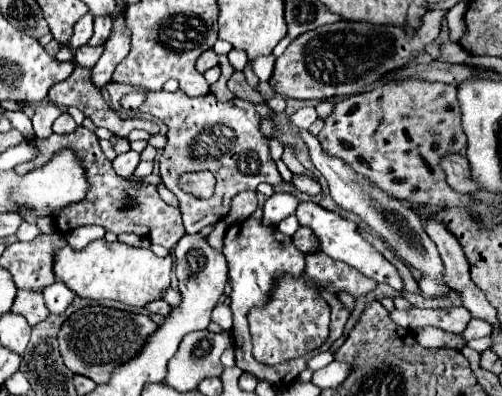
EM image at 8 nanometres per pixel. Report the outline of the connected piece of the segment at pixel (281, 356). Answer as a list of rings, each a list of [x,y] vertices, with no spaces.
[[[322,251],[306,253],[306,273],[302,273],[302,277],[278,277],[278,285],[274,287],[274,293],[270,293],[270,301],[264,307],[252,309],[248,313],[254,357],[258,361],[276,365],[286,359],[302,357],[326,341],[330,309],[326,305],[326,299],[322,297],[322,289],[334,295],[344,291],[358,299],[374,291],[376,281],[370,281],[370,277],[362,277],[354,267],[348,267],[342,261],[334,261]]]

